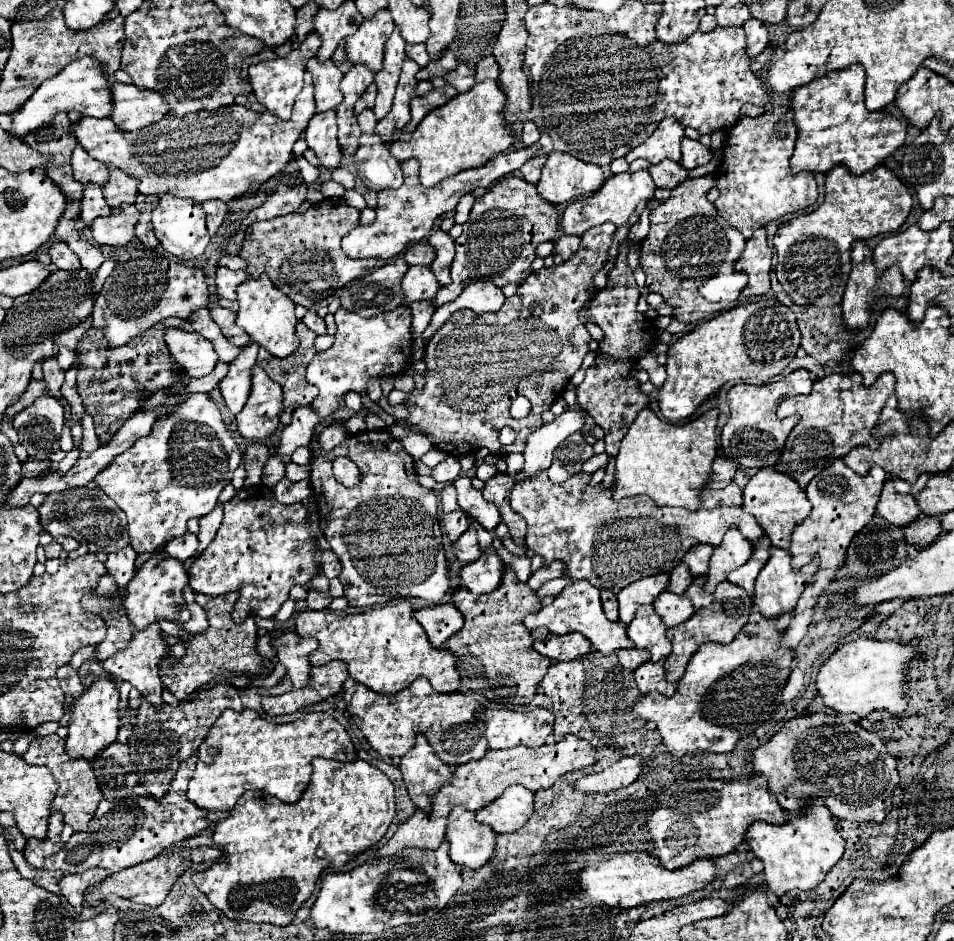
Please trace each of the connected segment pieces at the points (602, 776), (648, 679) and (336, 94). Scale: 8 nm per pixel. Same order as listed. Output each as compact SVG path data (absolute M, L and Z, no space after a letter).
M640 755L624 757L618 763L604 769L602 773L584 775L582 779L576 781L576 789L584 791L588 795L608 793L608 791L622 789L622 787L628 787L630 783L634 783L638 779L640 771L642 771L642 757Z
M648 661L648 663L640 665L634 671L634 675L636 675L636 685L638 685L642 695L652 693L652 691L658 691L662 695L674 695L676 693L676 685L666 681L664 661L658 661L658 663Z
M316 57L306 63L306 71L310 71L314 79L316 113L336 109L342 103L342 91L340 91L342 71L332 61L320 63Z

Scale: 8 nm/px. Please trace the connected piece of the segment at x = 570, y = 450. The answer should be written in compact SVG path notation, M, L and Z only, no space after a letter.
M572 433L558 449L554 451L554 461L548 469L548 477L552 483L564 483L568 477L582 471L582 465L594 455L590 443L584 441L582 433Z

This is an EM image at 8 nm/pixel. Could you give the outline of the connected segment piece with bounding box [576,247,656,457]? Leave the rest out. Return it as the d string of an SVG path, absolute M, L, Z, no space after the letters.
M620 247L616 269L608 275L608 285L602 289L592 301L588 311L582 311L580 319L592 319L602 331L604 341L600 343L600 357L596 359L596 367L586 371L586 379L576 387L578 403L596 419L596 423L606 433L606 455L616 457L620 451L620 441L628 433L636 415L648 405L648 395L638 391L638 381L628 377L630 367L638 361L640 351L648 349L654 343L656 327L642 313L636 311L638 305L638 285L634 283L634 275L626 265L628 247Z

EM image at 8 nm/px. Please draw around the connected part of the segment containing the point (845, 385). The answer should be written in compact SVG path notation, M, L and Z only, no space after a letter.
M856 372L832 373L824 379L818 379L810 395L796 395L784 399L778 407L778 413L796 413L800 415L800 423L788 435L782 455L776 461L774 469L792 477L804 489L810 479L814 479L834 459L848 455L858 445L876 445L872 429L878 423L886 399L894 395L894 385L896 377L892 373L884 373L870 387L864 387L862 376Z

